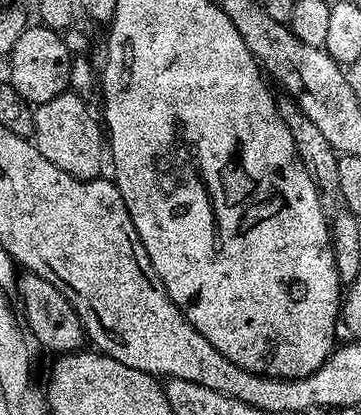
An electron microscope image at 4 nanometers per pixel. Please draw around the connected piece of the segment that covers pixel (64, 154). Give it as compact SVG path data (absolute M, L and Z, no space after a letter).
M73 90L61 92L52 102L44 102L34 108L34 145L52 162L60 166L64 174L72 174L77 180L92 180L103 175L104 128L92 113L86 109L81 95Z

